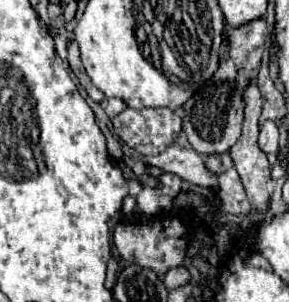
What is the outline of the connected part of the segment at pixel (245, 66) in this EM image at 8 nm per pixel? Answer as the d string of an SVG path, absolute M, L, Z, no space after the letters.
M255 19L251 23L245 23L229 33L229 55L221 61L215 75L183 105L185 109L185 121L183 129L187 133L187 139L191 147L201 155L213 155L229 151L239 135L241 135L241 123L243 123L243 93L247 85L257 77L261 57L265 51L265 37L267 37L267 23L265 19Z

